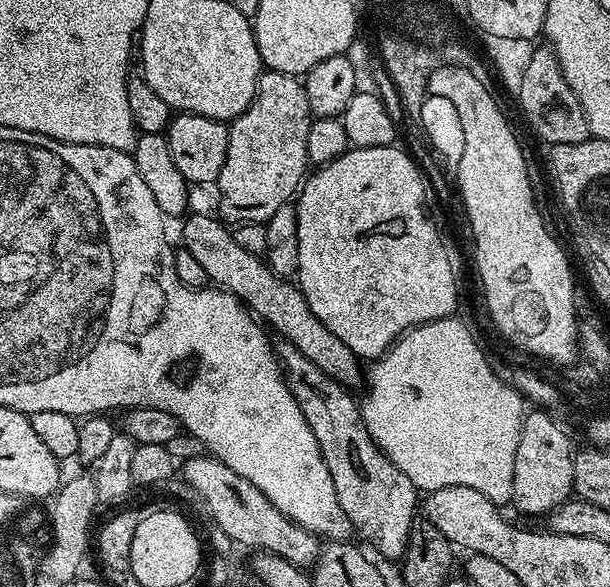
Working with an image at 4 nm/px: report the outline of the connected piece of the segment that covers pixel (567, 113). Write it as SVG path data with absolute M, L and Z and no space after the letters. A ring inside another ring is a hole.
M537 48L531 56L531 62L524 73L523 86L515 96L516 101L521 101L521 110L529 121L529 126L545 141L545 144L579 144L591 137L587 116L583 112L583 104L571 92L571 84L561 71L559 60L552 49Z

